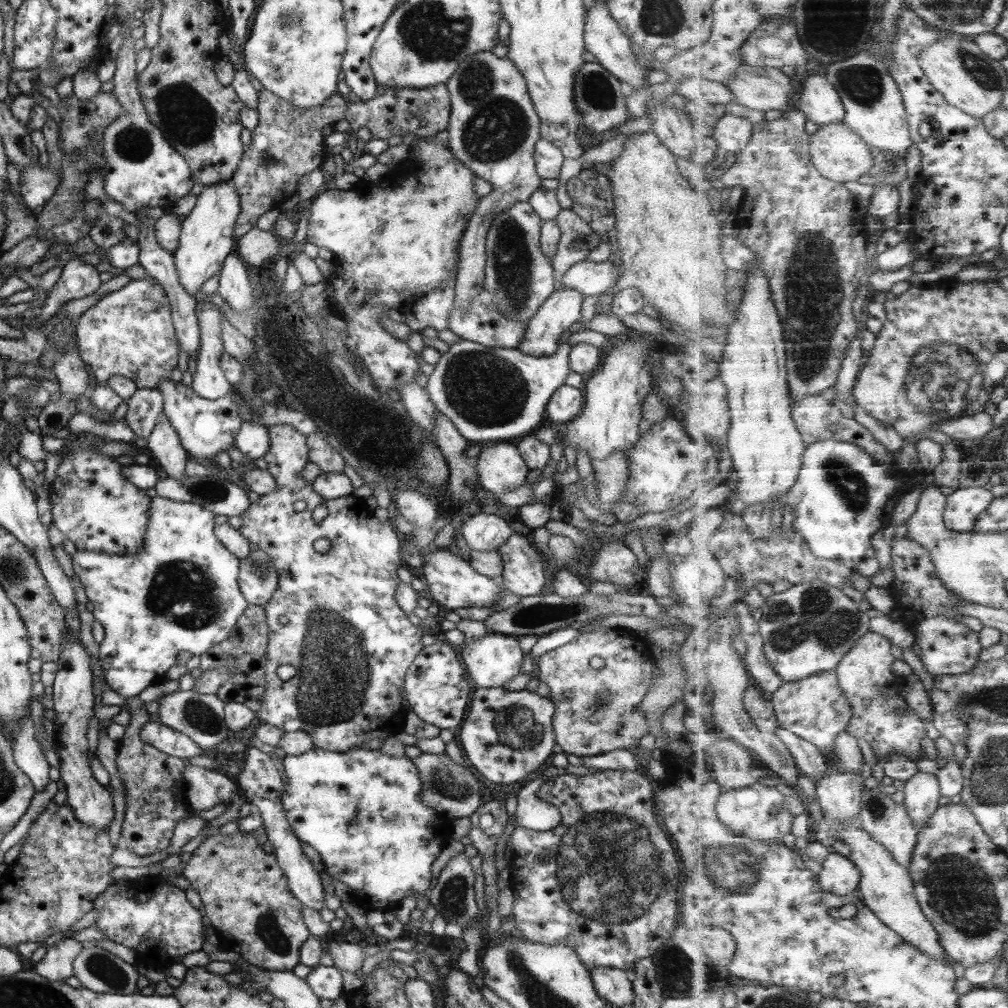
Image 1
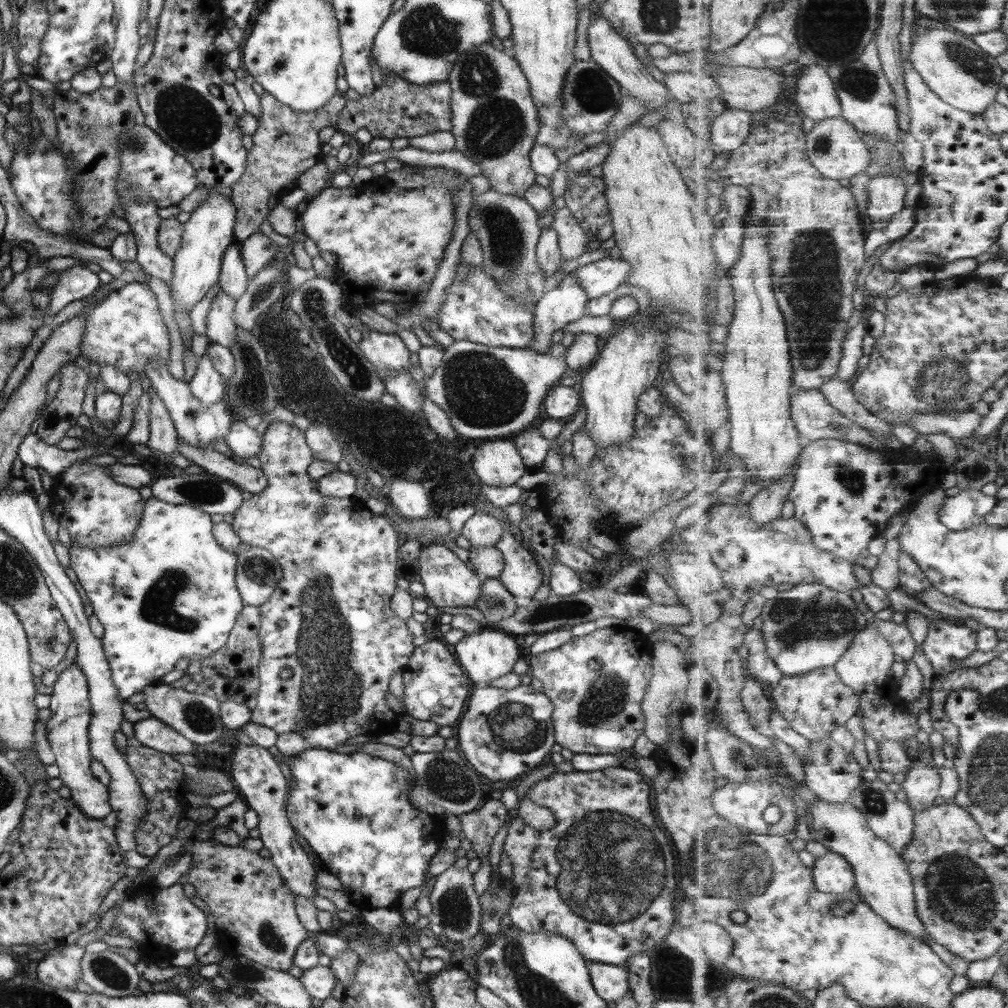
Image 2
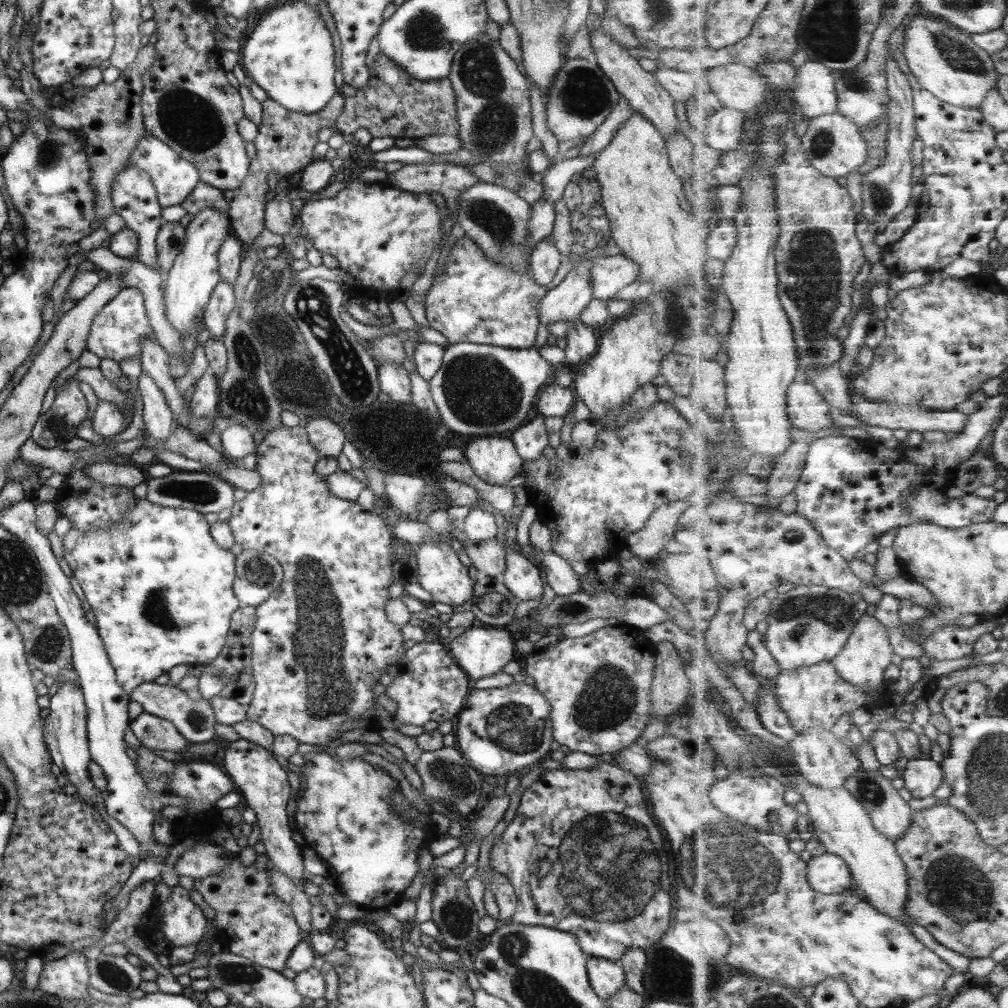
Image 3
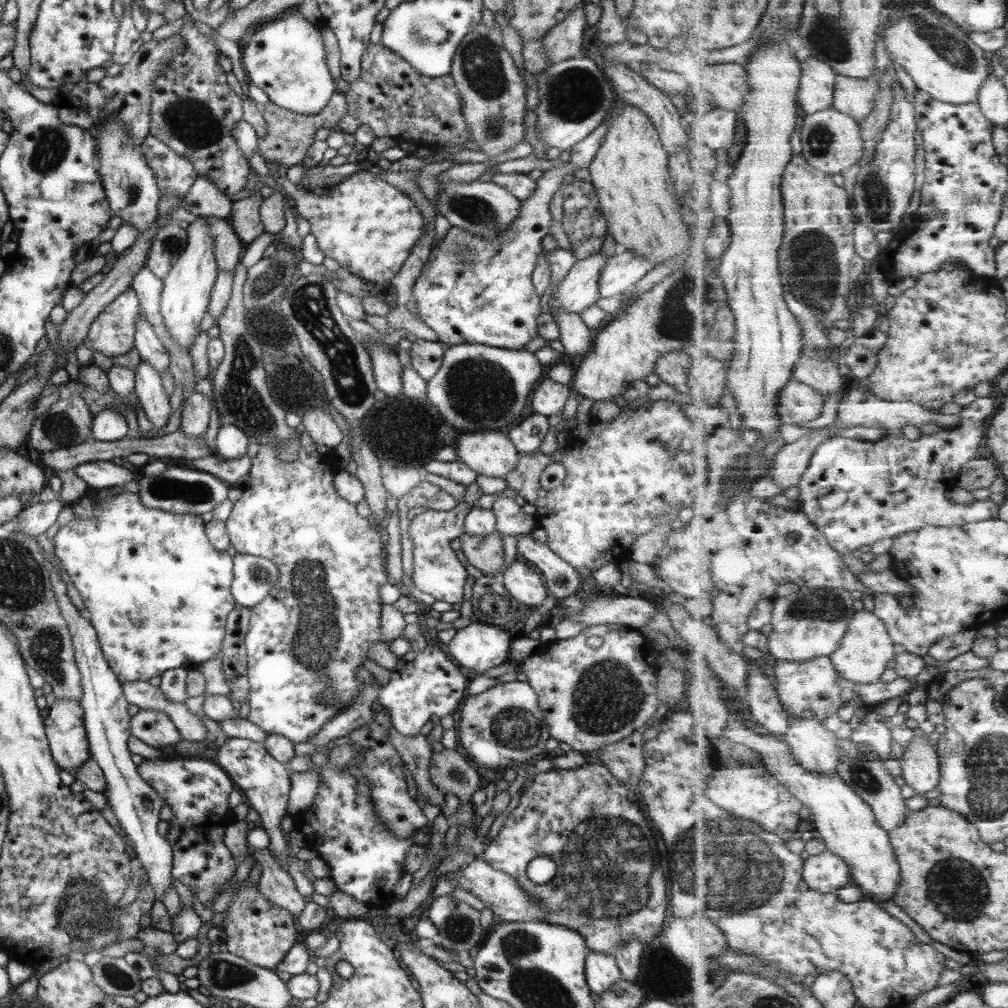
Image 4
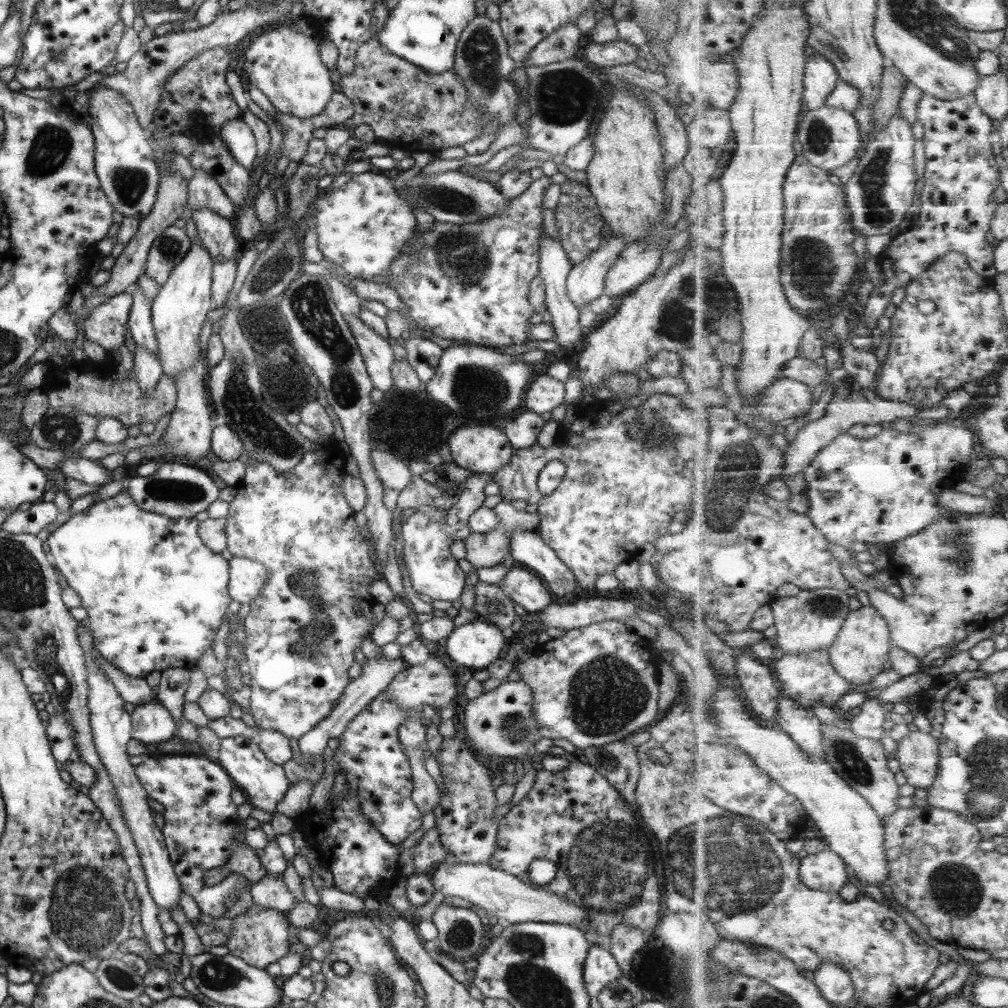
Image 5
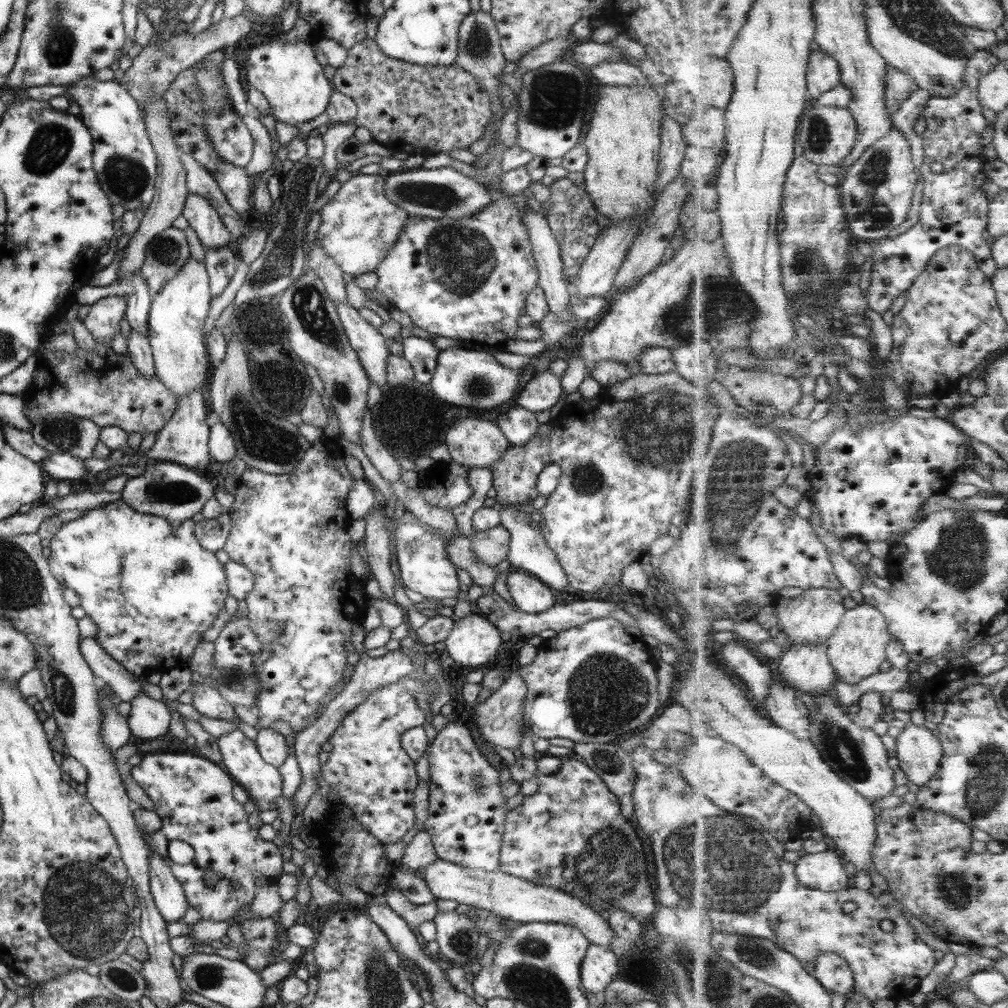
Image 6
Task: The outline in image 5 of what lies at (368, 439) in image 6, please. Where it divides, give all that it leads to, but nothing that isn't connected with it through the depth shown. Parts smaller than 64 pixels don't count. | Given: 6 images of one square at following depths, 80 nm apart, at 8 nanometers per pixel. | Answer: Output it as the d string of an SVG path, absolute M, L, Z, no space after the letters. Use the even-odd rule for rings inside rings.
M371 446L369 461L375 467L377 479L379 479L385 488L401 492L409 484L409 480L413 476L408 470L408 466L405 466L403 462L400 462L397 458L393 458L387 452L377 450L375 446Z

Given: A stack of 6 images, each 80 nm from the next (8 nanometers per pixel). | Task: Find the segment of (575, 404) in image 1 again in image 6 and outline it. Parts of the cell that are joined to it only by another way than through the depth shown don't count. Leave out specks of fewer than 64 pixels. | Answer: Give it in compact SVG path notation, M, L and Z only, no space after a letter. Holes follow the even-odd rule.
M546 369L535 374L521 388L515 397L515 404L533 413L547 409L553 411L561 404L561 392L559 377Z

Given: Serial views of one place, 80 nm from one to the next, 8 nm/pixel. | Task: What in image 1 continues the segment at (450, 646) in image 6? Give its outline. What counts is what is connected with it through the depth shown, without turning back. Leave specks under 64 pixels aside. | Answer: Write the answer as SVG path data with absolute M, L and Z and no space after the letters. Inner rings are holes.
M485 633L481 638L463 643L457 649L460 662L465 670L465 676L470 684L481 688L502 687L504 682L519 674L524 652L519 647L519 638L497 633Z

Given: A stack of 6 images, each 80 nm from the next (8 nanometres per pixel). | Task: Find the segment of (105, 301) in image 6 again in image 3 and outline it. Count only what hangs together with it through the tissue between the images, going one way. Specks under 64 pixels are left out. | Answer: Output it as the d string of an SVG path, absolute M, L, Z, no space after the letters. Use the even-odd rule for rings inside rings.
M125 286L93 317L86 340L86 350L93 352L99 358L110 358L115 362L139 356L142 342L151 339L157 343L150 332L150 326L145 316L145 307L141 293L133 287Z

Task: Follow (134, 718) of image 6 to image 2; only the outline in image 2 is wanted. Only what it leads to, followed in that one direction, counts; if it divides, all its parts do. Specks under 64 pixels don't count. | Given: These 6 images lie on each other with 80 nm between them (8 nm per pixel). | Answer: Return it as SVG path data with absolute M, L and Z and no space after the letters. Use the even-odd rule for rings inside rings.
M151 716L133 723L133 737L143 746L169 755L191 754L194 746L167 723Z

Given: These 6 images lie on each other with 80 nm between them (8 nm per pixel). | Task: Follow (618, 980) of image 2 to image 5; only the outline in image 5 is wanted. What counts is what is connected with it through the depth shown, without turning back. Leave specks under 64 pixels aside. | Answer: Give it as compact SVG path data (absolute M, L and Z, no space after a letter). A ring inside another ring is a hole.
M590 946L582 969L583 983L589 999L595 997L609 982L622 976L606 946Z

